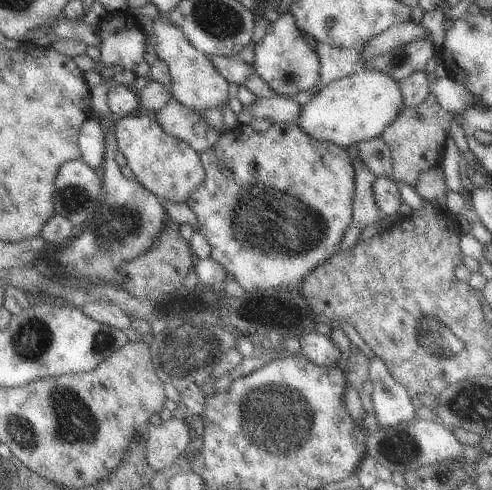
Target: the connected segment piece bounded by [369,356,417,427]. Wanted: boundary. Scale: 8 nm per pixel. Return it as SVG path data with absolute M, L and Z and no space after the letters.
M374 356L369 366L369 379L373 384L374 411L382 427L395 426L416 418L417 411L410 393L391 375L388 366Z

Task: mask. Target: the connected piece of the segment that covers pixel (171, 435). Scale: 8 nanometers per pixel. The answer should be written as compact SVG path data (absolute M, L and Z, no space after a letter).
M168 418L148 432L146 456L150 466L169 472L170 466L185 454L190 444L190 426L187 420Z

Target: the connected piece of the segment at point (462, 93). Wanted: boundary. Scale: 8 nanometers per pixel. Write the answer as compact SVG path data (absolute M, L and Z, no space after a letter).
M450 77L437 78L430 84L430 92L436 96L441 108L452 112L453 115L464 112L474 102L474 94Z

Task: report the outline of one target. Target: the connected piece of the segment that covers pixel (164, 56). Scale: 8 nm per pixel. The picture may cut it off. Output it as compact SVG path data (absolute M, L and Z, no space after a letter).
M166 15L155 21L155 36L152 44L156 49L156 58L160 58L169 66L171 93L180 104L204 115L208 108L217 108L228 102L229 82L219 74L205 52L194 48L184 33L167 21Z

